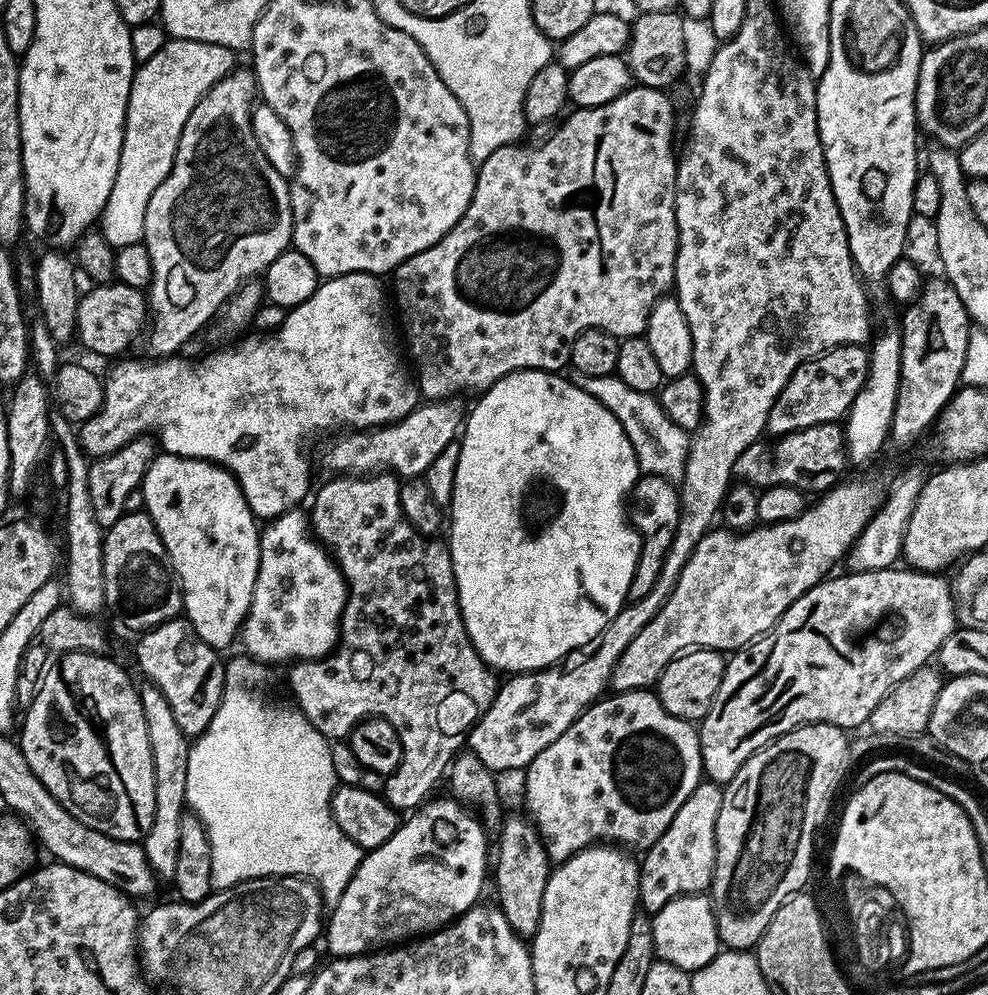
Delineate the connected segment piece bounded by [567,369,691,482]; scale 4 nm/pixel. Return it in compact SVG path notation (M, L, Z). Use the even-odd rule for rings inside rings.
M571 369L567 373L568 380L586 390L618 418L631 445L634 446L636 461L643 475L666 477L667 480L679 482L684 479L685 462L691 444L689 433L670 422L670 418L660 406L659 399L649 392L631 390L621 379L613 374L594 378L582 371Z

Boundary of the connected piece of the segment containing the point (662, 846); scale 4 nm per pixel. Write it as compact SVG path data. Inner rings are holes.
M701 782L694 794L682 802L678 814L674 814L674 822L666 826L666 834L643 853L638 878L638 904L643 911L645 908L648 914L654 914L662 910L666 902L674 902L674 898L698 896L711 889L716 865L716 823L723 797L721 785Z

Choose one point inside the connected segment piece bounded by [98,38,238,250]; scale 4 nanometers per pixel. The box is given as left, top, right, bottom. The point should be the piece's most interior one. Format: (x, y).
(165, 89)

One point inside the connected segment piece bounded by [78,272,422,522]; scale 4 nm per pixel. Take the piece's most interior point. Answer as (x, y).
(335, 362)

